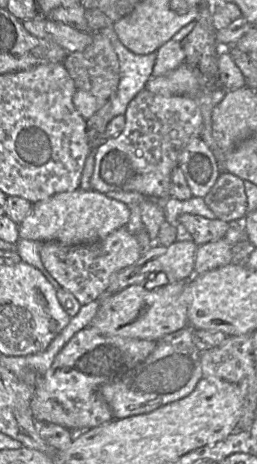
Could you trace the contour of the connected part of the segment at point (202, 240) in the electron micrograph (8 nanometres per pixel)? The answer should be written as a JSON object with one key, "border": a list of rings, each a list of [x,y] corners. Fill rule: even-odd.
{"border":[[[190,213],[181,214],[178,222],[185,226],[198,246],[223,239],[230,226],[221,219],[208,219]]]}

